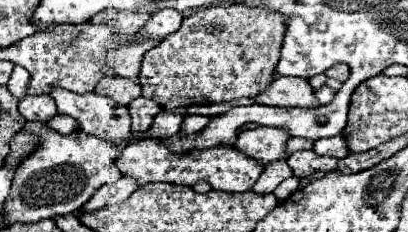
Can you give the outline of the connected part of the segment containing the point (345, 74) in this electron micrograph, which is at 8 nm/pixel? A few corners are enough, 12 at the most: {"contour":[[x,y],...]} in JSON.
{"contour":[[338,63],[324,75],[344,81],[350,77],[348,65]]}

